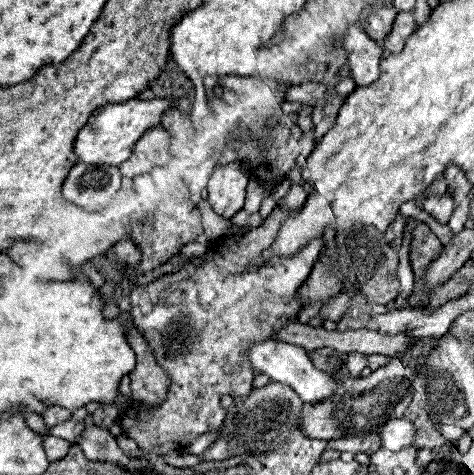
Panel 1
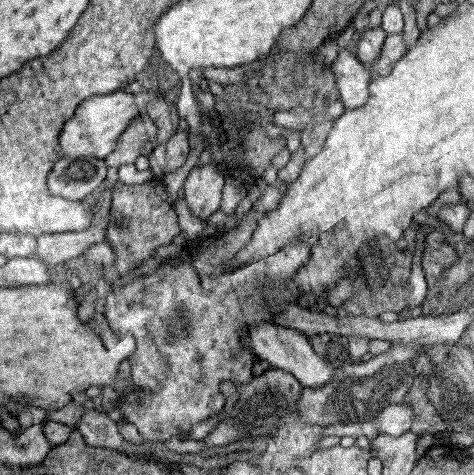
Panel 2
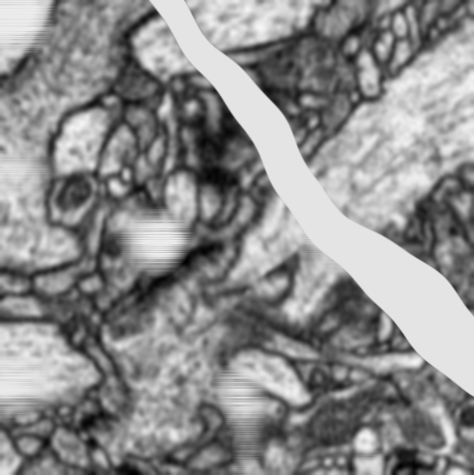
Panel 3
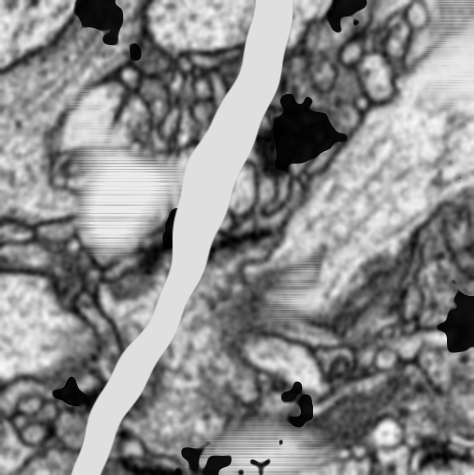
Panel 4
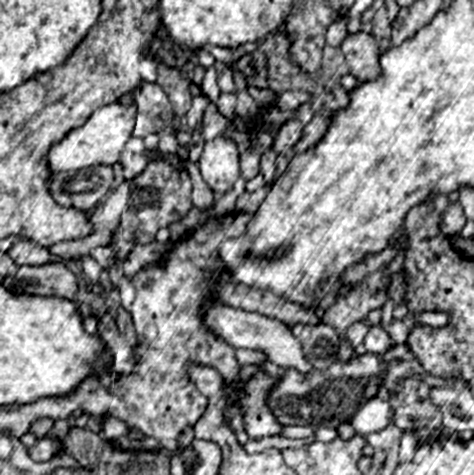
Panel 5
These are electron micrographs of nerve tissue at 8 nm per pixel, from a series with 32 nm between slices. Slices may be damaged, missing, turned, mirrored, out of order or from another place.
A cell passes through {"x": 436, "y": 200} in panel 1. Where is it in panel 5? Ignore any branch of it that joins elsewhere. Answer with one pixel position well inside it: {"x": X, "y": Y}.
{"x": 454, "y": 221}

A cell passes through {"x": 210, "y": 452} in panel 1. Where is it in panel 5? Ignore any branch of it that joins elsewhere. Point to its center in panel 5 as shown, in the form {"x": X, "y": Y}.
{"x": 237, "y": 419}

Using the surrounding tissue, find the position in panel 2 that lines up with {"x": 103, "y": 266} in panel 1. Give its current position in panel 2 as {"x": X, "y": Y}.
{"x": 79, "y": 268}

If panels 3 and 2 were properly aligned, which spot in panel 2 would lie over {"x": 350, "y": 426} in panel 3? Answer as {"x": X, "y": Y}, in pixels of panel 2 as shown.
{"x": 373, "y": 405}

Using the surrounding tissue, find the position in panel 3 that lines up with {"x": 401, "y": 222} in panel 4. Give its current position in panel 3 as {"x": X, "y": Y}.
{"x": 404, "y": 194}

